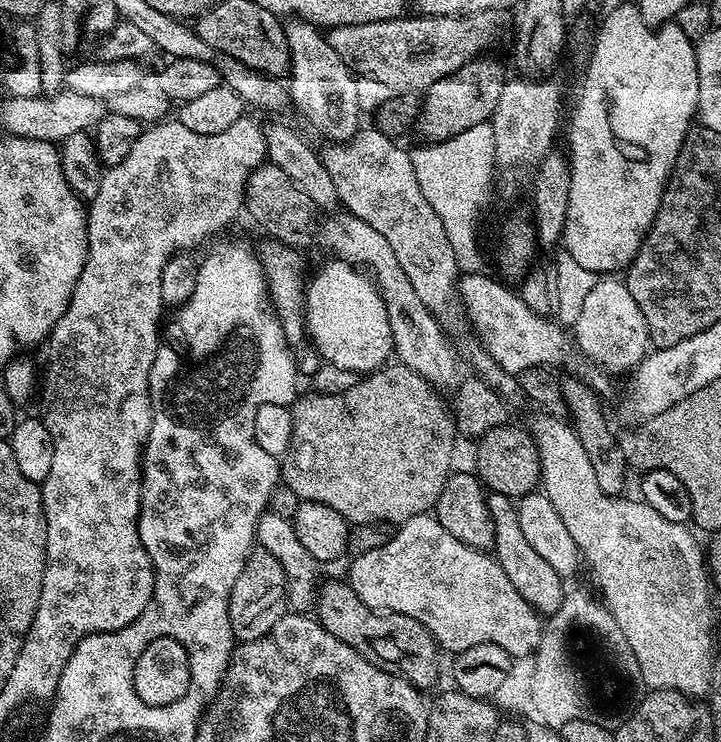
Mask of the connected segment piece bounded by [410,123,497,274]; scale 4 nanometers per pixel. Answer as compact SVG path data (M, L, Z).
M491 123L470 126L470 130L462 130L462 134L454 134L454 138L421 143L421 148L412 148L410 155L414 162L414 174L418 177L418 186L422 186L422 194L426 202L434 206L434 214L442 218L442 226L446 229L446 238L450 238L450 246L454 250L454 262L458 262L461 273L481 271L480 248L476 245L476 222L480 211L488 200L488 191L494 188L494 173L497 171L494 154L494 130Z

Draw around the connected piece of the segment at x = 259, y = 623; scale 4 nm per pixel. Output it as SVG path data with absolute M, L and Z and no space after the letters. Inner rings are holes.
M259 546L253 547L242 566L242 574L238 574L238 582L230 590L230 626L232 635L237 641L262 638L289 611L288 579L282 570L282 562L270 554L270 550Z

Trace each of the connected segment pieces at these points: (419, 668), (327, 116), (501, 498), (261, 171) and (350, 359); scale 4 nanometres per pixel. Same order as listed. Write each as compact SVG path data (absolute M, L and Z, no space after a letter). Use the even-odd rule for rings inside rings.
M325 579L321 583L314 612L322 627L334 634L334 638L346 642L346 646L358 650L358 654L373 660L380 667L395 672L403 680L410 681L414 687L427 690L439 678L442 652L430 630L426 630L422 622L406 614L385 614L366 606L366 602L362 602L362 598L358 598L358 594L354 594L352 587L343 579Z
M292 18L287 21L284 36L288 39L290 75L286 87L291 107L296 107L304 124L316 136L325 136L328 142L351 140L361 131L362 113L357 97L357 77L342 58L330 46L327 35L317 25L307 20Z
M488 492L488 505L490 518L494 518L494 542L491 551L502 570L506 570L506 578L510 578L514 590L518 590L518 594L522 594L522 598L530 602L535 612L555 612L562 604L566 593L565 581L556 573L554 566L550 566L550 562L546 562L546 558L542 558L542 554L538 554L538 550L534 550L530 542L526 542L526 534L522 534L522 526L518 526L517 501L506 494Z
M265 162L252 169L244 187L244 208L252 215L253 222L268 235L265 237L279 244L305 250L317 239L317 225L312 225L312 219L318 215L317 209L310 198L306 198L306 194L302 194L302 190L298 190L298 186L294 186L294 182L290 182L290 178L276 164Z
M335 258L327 262L305 287L307 335L325 363L357 374L376 371L394 352L381 294L375 281L359 267Z

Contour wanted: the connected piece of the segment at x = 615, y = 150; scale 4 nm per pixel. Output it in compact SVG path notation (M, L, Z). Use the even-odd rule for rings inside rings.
M623 2L617 8L607 9L604 21L596 32L596 41L592 44L592 57L588 60L588 69L584 72L584 85L580 88L580 97L576 100L576 109L572 112L572 125L568 128L567 155L570 157L569 174L569 205L566 206L565 228L562 239L563 251L574 258L574 262L586 266L586 270L597 274L616 274L616 271L627 269L632 263L654 218L658 214L658 206L662 202L664 187L668 175L672 173L678 154L684 145L688 129L693 127L694 117L697 115L698 102L698 62L696 61L696 44L676 23L669 22L655 28L640 17L640 9L635 3Z

